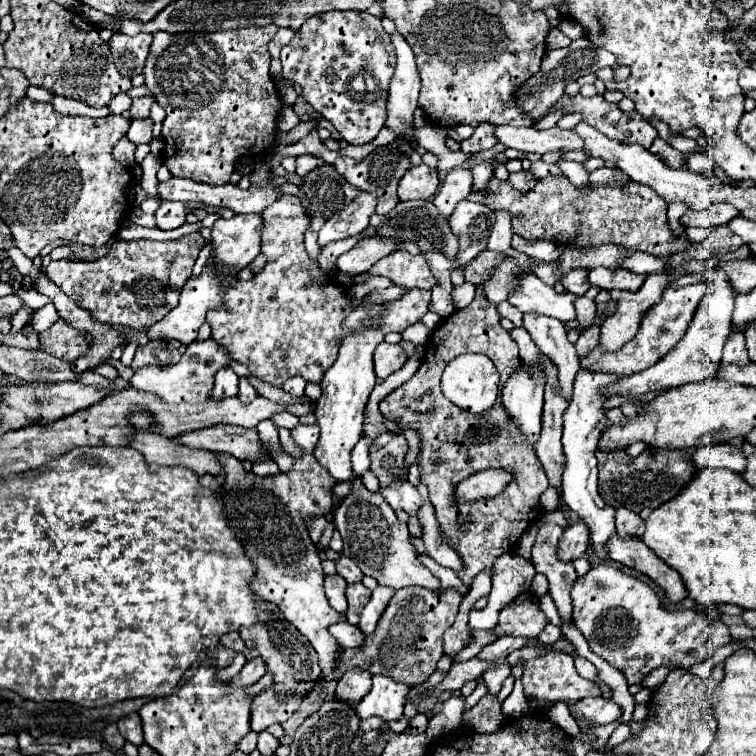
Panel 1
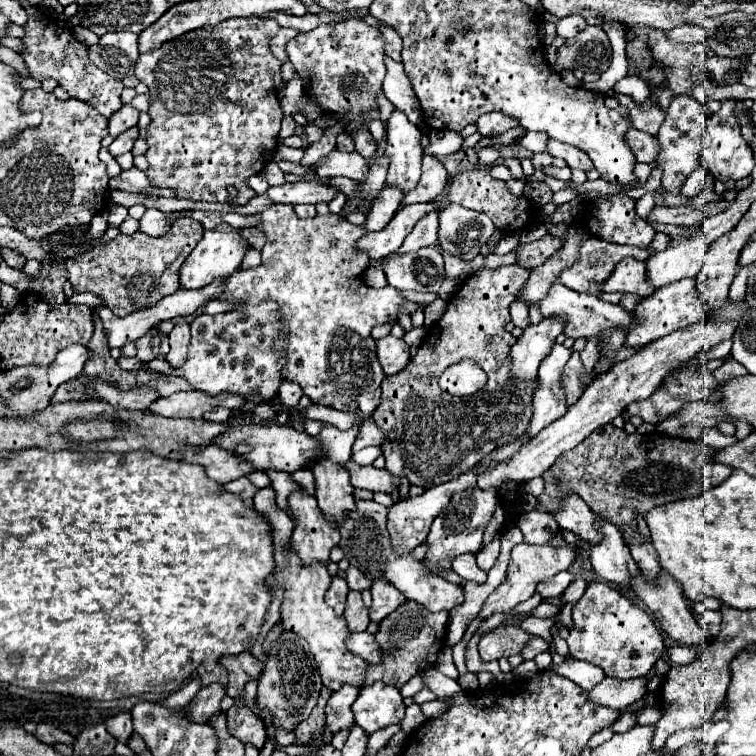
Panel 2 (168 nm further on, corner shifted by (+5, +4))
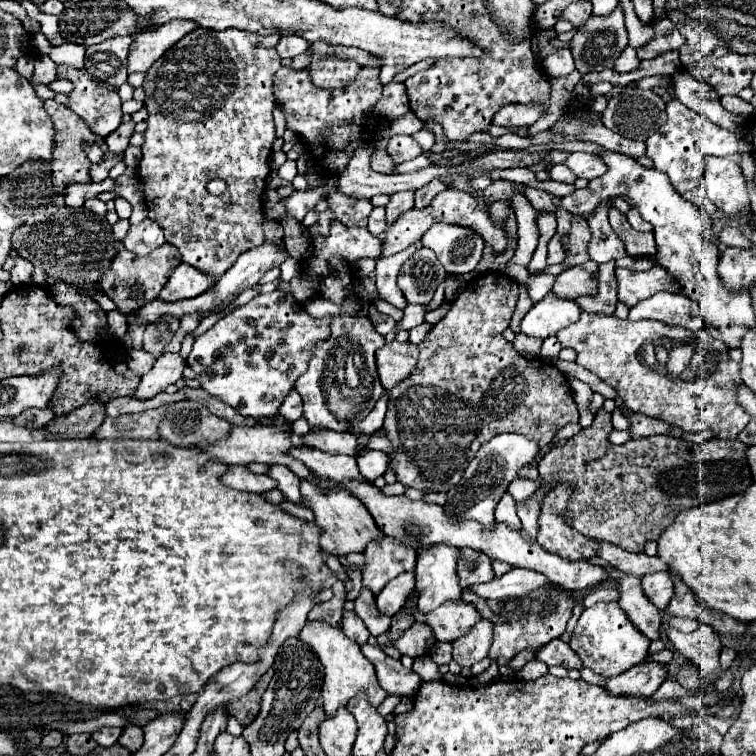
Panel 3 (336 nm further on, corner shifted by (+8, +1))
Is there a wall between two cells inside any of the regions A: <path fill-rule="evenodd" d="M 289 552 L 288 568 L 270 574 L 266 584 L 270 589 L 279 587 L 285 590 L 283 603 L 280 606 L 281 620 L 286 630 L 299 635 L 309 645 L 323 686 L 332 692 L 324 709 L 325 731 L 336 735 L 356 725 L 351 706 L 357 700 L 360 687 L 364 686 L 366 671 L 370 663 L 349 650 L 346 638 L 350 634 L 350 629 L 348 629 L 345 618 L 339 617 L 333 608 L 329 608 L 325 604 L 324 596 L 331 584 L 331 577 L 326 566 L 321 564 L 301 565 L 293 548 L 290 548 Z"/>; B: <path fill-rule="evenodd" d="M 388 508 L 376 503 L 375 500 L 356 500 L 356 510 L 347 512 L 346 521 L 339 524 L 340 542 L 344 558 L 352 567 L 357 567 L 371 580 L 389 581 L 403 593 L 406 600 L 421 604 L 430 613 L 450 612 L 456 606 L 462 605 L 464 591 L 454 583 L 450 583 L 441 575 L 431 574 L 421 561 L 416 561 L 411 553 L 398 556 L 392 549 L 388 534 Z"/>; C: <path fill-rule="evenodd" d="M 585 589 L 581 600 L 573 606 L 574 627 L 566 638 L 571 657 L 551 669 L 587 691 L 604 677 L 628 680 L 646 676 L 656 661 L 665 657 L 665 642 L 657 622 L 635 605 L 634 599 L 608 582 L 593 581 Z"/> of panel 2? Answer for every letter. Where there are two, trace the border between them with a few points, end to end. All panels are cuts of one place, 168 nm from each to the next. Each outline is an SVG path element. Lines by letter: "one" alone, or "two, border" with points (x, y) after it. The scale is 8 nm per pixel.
A: two, border (359, 688), (345, 683), (332, 692)
B: one
C: two, border (571, 657), (591, 662), (598, 666), (606, 676)

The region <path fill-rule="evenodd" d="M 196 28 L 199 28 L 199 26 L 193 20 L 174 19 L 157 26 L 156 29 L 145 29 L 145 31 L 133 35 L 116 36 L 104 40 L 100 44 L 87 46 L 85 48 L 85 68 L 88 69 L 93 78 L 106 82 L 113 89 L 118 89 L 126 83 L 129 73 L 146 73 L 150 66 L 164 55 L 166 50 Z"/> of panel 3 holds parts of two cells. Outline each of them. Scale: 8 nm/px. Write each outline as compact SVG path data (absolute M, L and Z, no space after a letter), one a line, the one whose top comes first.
M174 19L170 22L165 22L165 24L161 24L157 26L156 29L145 29L140 33L136 33L132 35L132 42L130 43L130 49L127 57L127 72L128 73L136 73L136 72L144 72L146 73L150 66L161 58L164 55L164 52L174 46L176 42L178 42L181 38L184 38L186 34L192 32L199 28L193 20L184 20L184 19Z
M132 35L116 36L100 44L87 46L85 68L93 78L106 82L113 89L120 88L129 75L127 57L132 40Z

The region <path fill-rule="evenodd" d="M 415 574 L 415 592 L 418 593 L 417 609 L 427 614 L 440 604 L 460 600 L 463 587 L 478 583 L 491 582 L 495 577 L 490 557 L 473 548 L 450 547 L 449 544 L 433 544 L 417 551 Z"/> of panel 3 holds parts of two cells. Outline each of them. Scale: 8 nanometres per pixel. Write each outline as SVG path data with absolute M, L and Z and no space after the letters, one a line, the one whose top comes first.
M433 544L417 551L415 574L415 592L418 593L417 609L427 614L430 610L434 610L440 604L452 600L460 600L463 587L459 583L457 576L457 561L461 549L458 547L450 547L449 544Z
M462 548L457 561L457 576L461 587L491 582L495 575L490 557L473 548Z

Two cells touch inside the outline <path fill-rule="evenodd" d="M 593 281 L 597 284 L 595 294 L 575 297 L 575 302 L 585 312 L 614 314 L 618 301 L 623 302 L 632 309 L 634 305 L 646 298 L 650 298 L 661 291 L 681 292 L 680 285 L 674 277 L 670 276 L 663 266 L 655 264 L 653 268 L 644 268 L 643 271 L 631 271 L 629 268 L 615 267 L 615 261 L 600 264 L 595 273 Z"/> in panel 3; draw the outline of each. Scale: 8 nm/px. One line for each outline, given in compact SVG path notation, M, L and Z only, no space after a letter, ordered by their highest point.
M615 261L600 264L595 273L593 281L597 284L595 294L575 297L575 302L585 312L614 314L617 298L617 280L615 276Z
M655 264L643 271L631 271L629 268L615 267L617 280L617 298L632 309L634 305L661 291L681 292L680 285L670 276L663 266Z

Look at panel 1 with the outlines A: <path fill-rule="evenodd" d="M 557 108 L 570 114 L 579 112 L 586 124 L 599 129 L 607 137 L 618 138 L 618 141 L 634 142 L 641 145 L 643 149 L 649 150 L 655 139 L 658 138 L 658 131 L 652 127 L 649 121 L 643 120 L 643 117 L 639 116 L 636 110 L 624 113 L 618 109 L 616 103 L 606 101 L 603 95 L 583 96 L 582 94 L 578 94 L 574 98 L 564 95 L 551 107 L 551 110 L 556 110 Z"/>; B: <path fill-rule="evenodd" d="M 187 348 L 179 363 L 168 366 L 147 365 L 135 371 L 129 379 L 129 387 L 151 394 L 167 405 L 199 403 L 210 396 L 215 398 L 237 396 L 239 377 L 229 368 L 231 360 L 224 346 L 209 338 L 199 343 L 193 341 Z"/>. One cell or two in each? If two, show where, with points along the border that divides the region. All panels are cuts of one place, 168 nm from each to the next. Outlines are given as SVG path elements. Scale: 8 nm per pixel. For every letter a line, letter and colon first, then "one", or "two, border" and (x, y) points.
A: one
B: two, border (228, 366), (224, 365), (214, 375), (212, 395)

